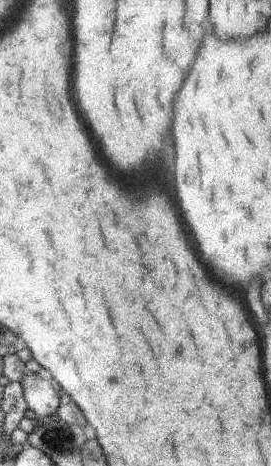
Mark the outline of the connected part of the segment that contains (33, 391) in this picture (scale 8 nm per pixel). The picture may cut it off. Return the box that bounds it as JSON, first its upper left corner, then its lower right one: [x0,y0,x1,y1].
[20,369,59,419]

